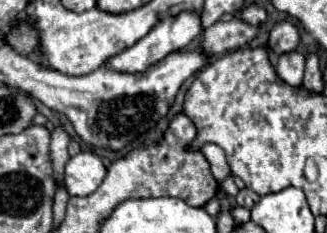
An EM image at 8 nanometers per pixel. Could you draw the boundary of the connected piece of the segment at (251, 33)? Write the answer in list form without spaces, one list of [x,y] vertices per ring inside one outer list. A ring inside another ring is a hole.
[[[235,17],[229,23],[217,21],[209,29],[203,31],[201,49],[207,55],[223,55],[225,51],[235,51],[249,45],[249,41],[255,39],[259,31],[261,31],[259,25],[243,23],[243,19],[239,17]]]

